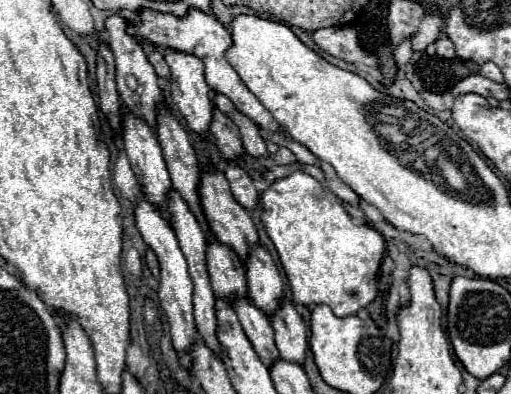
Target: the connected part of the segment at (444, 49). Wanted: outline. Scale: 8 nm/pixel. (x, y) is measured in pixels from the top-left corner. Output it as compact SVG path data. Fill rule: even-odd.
M446 36L438 38L438 40L434 42L434 46L436 46L436 54L438 54L440 58L454 58L454 56L456 56L456 54L454 54L454 44L452 44Z

